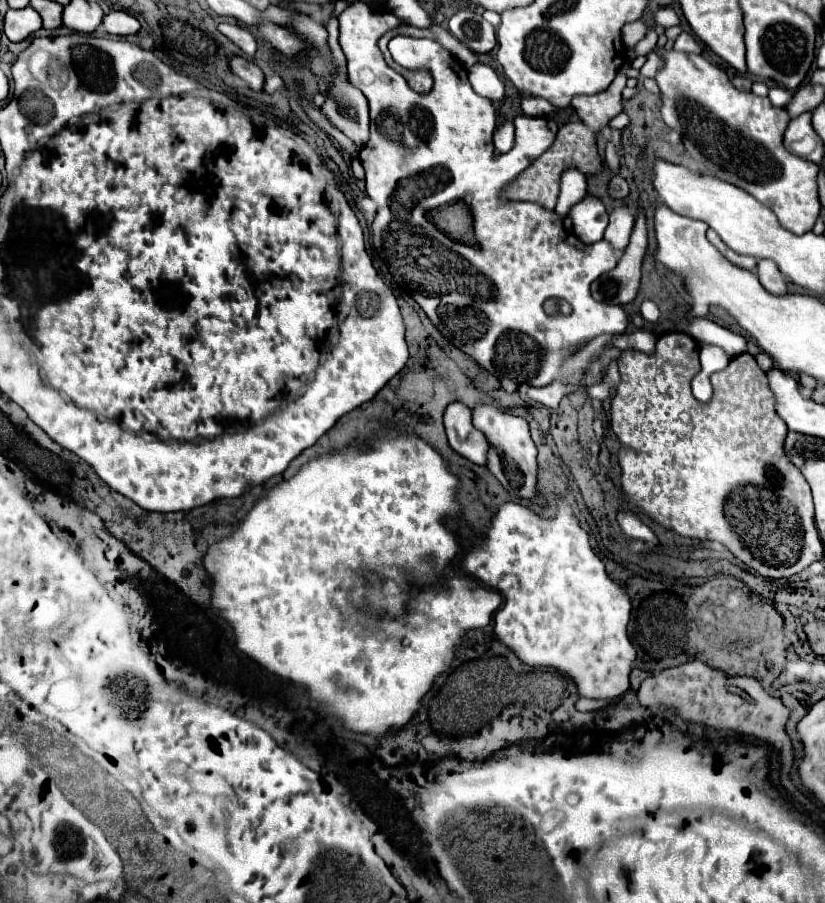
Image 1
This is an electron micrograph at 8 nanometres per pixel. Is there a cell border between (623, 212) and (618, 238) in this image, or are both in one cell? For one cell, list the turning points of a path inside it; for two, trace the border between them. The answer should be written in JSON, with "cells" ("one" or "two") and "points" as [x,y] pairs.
{"cells":"one","points":[[622,225]]}

